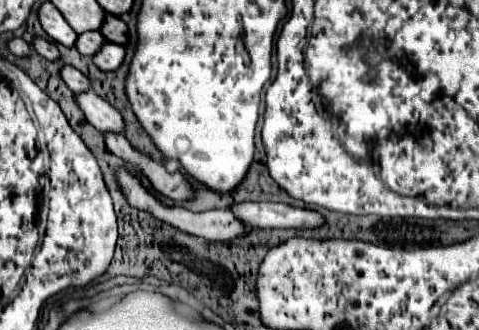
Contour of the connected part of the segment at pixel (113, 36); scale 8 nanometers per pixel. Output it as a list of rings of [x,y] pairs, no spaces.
[[[106,16],[106,24],[102,26],[100,32],[106,36],[106,40],[114,44],[122,44],[122,46],[128,44],[128,26],[118,16]]]

